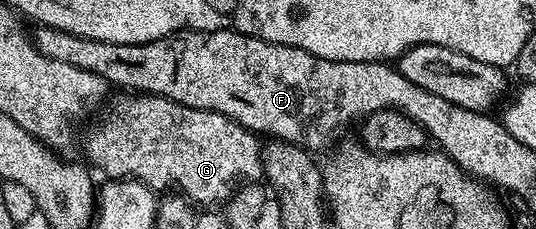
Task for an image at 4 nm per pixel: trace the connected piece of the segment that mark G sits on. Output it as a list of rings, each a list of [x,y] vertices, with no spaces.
[[[136,95],[133,98],[124,105],[124,125],[120,121],[100,125],[84,145],[89,159],[105,173],[105,178],[132,178],[155,191],[168,191],[173,185],[177,194],[187,197],[197,206],[208,207],[211,201],[227,202],[237,182],[256,183],[264,177],[262,141],[252,130],[243,129],[239,123],[221,113],[186,107],[165,97]]]

